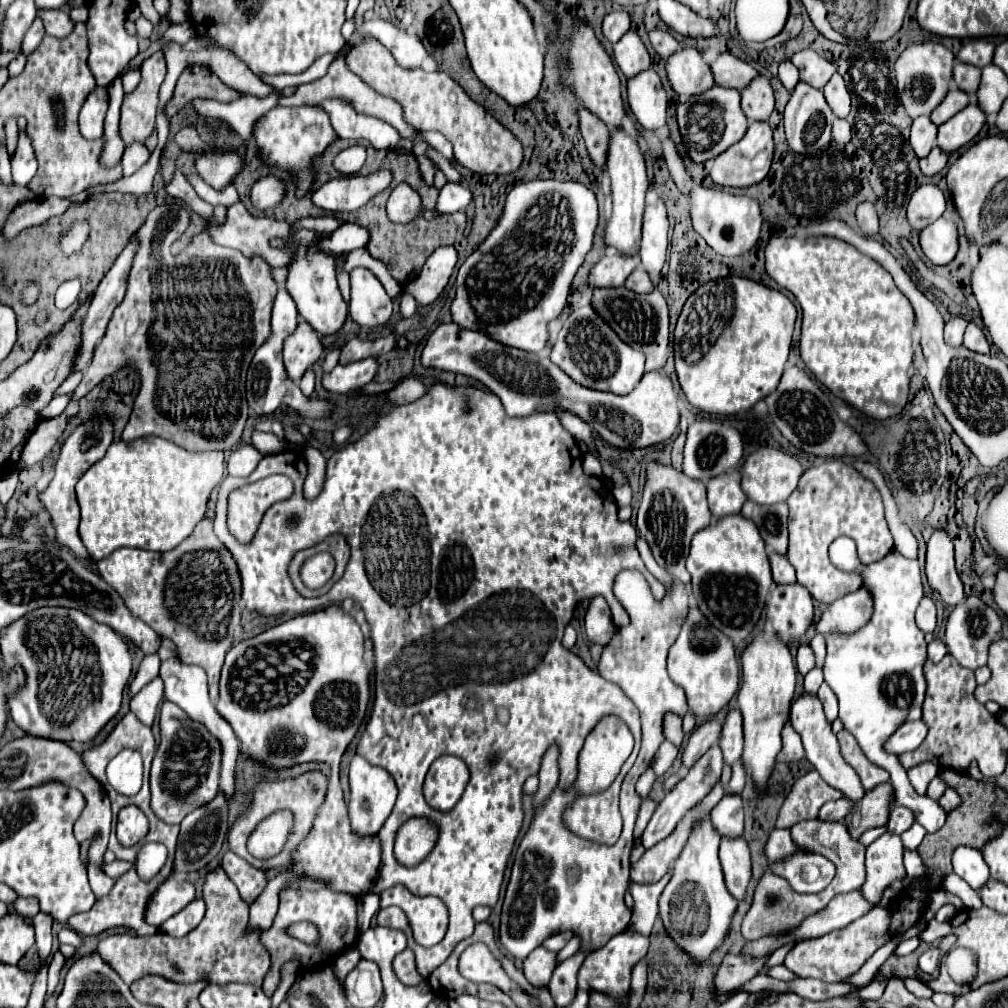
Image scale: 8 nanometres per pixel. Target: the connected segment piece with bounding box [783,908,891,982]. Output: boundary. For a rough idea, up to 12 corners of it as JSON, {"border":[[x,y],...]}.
{"border":[[889,910],[799,942],[797,978],[849,980],[889,940]]}

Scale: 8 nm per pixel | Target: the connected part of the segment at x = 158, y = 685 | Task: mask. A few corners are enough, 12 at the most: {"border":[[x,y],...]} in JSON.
{"border":[[159,676],[131,698],[131,712],[153,726],[164,696]]}

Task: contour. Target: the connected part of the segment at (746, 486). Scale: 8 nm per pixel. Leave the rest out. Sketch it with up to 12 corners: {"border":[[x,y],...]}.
{"border":[[777,448],[743,462],[741,488],[761,506],[785,502],[803,468]]}

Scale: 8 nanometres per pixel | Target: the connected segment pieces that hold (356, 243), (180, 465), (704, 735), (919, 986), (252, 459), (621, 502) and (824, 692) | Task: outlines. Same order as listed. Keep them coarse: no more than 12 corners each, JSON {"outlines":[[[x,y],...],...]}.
{"outlines":[[[343,224],[318,248],[339,256],[363,248],[369,234],[357,224]],[[113,442],[77,482],[79,536],[173,550],[205,516],[221,450]],[[703,722],[683,752],[683,764],[693,766],[719,742],[721,722]],[[903,978],[905,988],[917,998],[931,998],[931,990],[915,978]],[[243,444],[227,460],[231,476],[249,476],[263,454]],[[623,484],[613,490],[617,506],[631,504],[631,486]],[[823,684],[817,696],[823,702],[827,720],[837,718],[837,698]]]}

